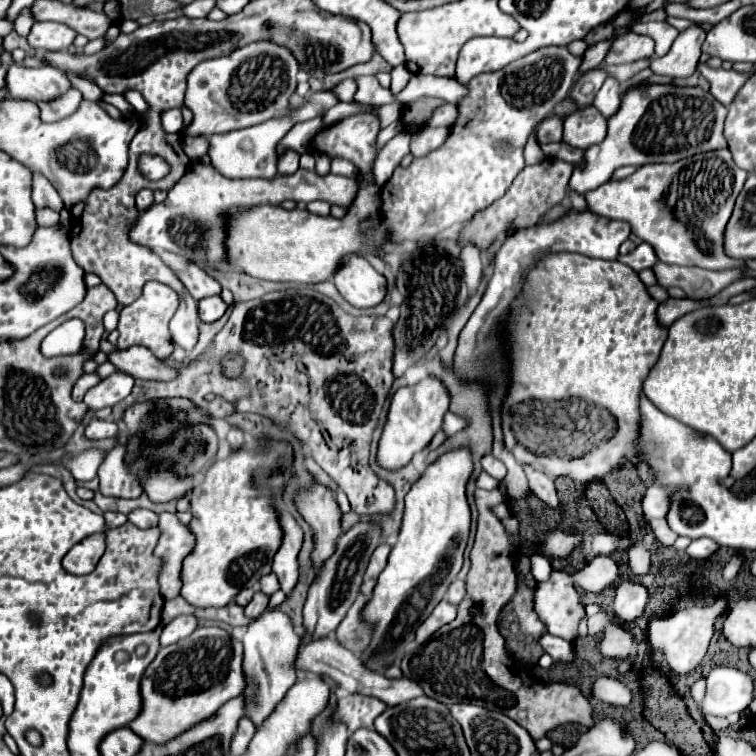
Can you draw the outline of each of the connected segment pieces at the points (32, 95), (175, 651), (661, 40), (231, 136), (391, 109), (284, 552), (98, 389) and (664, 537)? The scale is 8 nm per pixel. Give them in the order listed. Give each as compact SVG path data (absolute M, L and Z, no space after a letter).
M12 63L6 73L6 89L14 99L52 101L70 89L70 81L54 67L24 67Z
M198 627L190 637L170 645L162 647L156 655L156 659L148 665L142 677L142 711L140 715L128 725L136 735L140 735L144 741L152 743L168 743L170 739L178 737L182 731L188 731L190 727L202 723L202 719L208 719L222 707L228 699L238 697L246 689L246 675L244 675L244 659L242 659L242 643L234 639L228 631L222 627Z
M638 21L638 23L632 27L632 31L652 37L654 43L656 43L656 55L658 55L658 57L666 55L668 49L670 49L670 45L672 45L674 39L678 37L678 31L676 31L672 25L668 25L666 21L664 21L664 23L656 23L656 21Z
M330 91L312 93L310 97L306 97L306 101L300 107L290 109L282 117L276 117L276 119L270 119L270 121L254 125L254 127L246 127L246 129L228 131L228 133L220 133L220 135L210 135L210 153L208 155L212 159L212 165L228 179L256 179L256 177L272 179L276 175L276 161L278 161L276 147L278 147L280 139L284 139L284 135L296 123L310 121L314 117L322 117L336 103L338 103L338 99Z
M399 102L379 106L376 113L380 117L380 127L385 128L391 123L400 120L401 112L402 104Z
M280 511L280 525L284 529L284 541L282 541L282 547L278 549L278 553L274 555L272 571L278 575L282 591L286 595L290 595L290 591L294 591L294 587L298 583L298 553L302 549L304 533L296 525L292 515L286 511Z
M114 371L110 377L102 379L98 385L88 389L88 393L84 395L84 403L94 411L102 407L112 407L132 391L132 385L134 377L122 371Z
M652 519L650 527L652 527L656 539L666 547L674 545L674 541L678 539L678 535L674 535L674 531L670 531L670 525L666 523L666 519Z

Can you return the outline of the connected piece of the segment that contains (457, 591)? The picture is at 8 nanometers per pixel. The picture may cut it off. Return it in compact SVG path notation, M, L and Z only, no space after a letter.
M456 579L456 581L450 585L450 589L448 589L448 601L454 603L454 605L458 605L464 595L466 595L466 583L460 581L460 579Z

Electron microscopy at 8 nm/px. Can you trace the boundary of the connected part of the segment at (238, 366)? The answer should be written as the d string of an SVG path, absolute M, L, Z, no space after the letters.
M236 355L226 357L226 359L222 361L222 365L224 365L224 373L226 373L226 375L230 375L230 377L240 375L240 371L242 371L242 359L240 359L240 357L236 357Z

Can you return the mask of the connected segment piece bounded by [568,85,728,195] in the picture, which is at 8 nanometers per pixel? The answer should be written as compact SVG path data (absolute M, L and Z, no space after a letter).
M652 85L646 89L632 89L622 97L618 113L608 119L606 139L584 151L584 163L574 169L568 189L586 195L610 181L618 167L674 163L694 153L724 149L726 139L722 137L722 129L726 111L728 109L716 97L700 87Z

